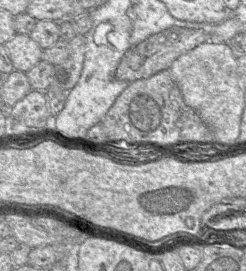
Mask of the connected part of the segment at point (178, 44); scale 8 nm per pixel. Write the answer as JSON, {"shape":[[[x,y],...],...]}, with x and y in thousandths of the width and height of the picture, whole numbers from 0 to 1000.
{"shape":[[[720,96],[622,125],[512,188],[472,255],[467,288],[524,306],[606,288],[663,258],[687,255],[728,207],[841,151],[854,151],[854,137],[829,114]]]}

